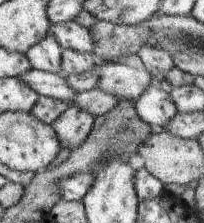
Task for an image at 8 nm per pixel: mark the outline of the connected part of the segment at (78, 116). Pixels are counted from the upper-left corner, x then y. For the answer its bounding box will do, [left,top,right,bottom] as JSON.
[51,106,96,149]

